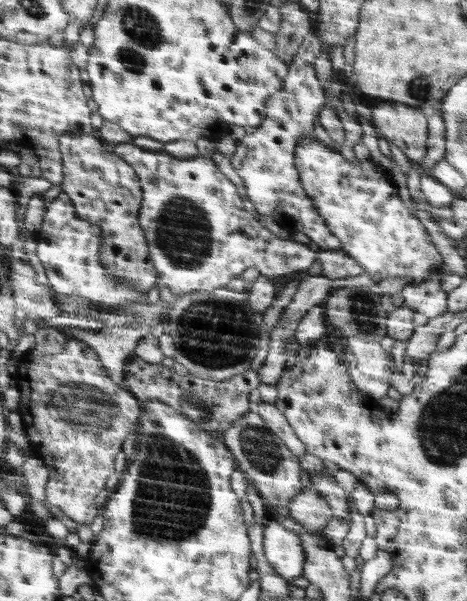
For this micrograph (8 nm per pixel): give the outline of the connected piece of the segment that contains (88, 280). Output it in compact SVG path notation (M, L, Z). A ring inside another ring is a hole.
M64 192L51 201L46 210L43 227L36 236L39 244L39 257L45 267L49 283L55 292L68 296L82 296L91 302L103 304L105 308L117 303L143 301L140 292L130 288L123 278L116 278L104 270L101 258L103 230L88 219L80 218L71 198Z

